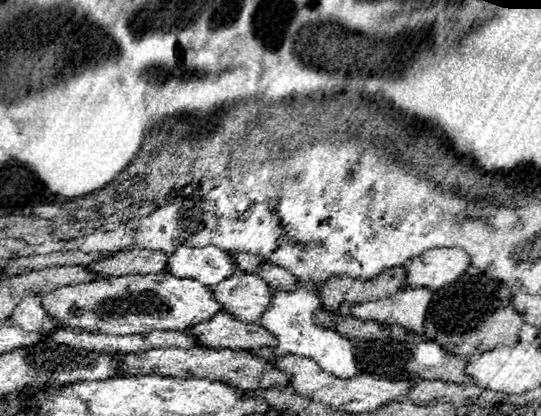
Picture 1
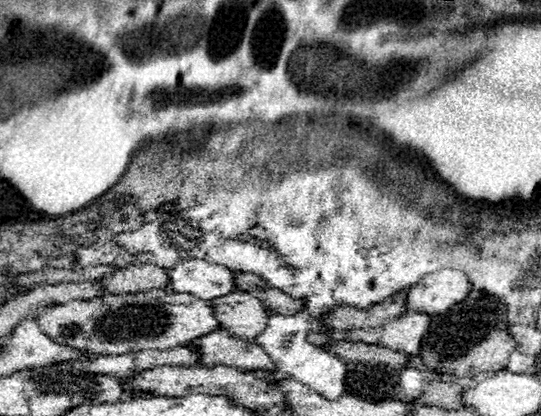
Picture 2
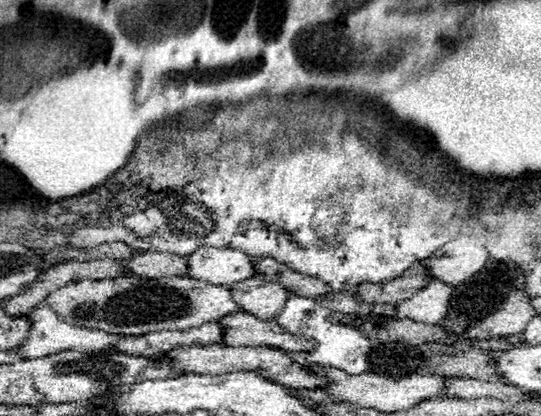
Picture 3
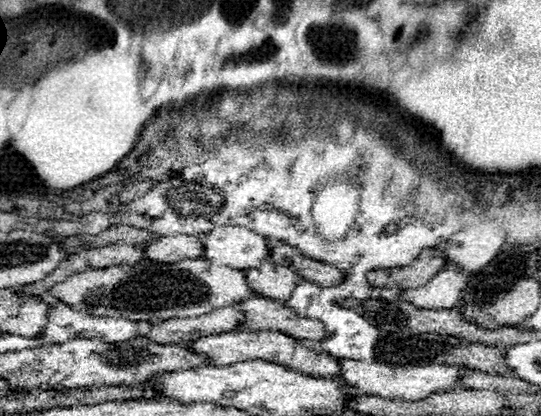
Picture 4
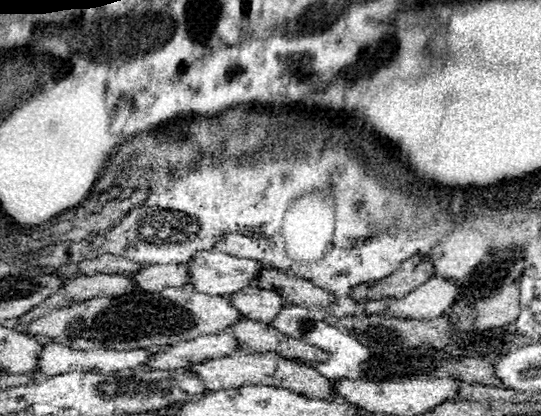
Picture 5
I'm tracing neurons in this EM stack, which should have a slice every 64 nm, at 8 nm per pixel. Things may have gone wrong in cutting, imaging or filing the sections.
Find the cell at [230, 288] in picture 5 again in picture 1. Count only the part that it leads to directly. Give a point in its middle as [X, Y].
[208, 265]

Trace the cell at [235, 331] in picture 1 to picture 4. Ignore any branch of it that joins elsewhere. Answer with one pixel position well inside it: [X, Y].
[260, 313]

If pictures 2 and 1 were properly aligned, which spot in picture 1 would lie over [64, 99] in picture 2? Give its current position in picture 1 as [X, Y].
[71, 83]

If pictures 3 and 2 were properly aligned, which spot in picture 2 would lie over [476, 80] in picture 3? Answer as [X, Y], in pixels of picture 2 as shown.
[470, 109]

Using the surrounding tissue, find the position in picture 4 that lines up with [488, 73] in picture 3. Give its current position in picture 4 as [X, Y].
[497, 65]

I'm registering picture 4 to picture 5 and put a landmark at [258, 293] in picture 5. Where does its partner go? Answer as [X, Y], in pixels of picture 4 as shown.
[280, 271]

